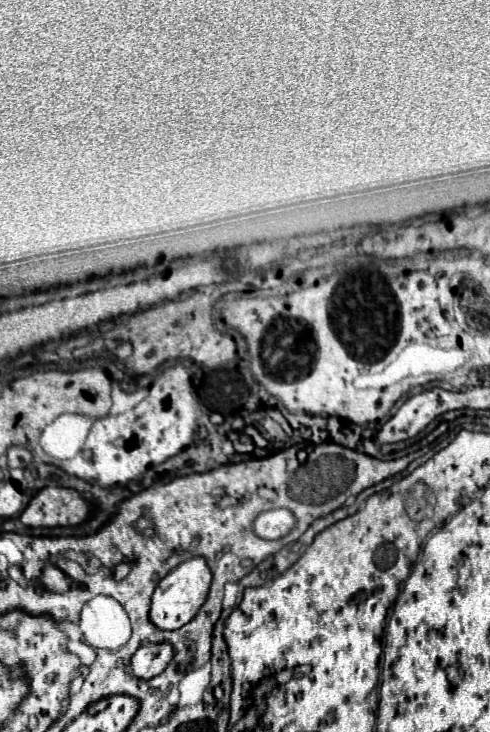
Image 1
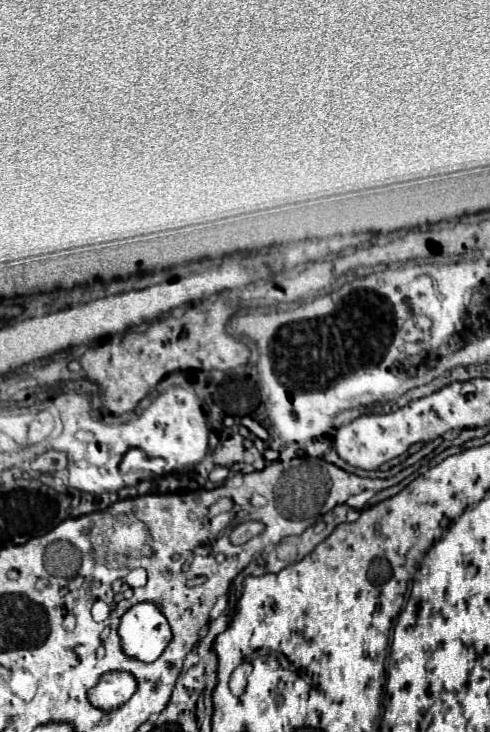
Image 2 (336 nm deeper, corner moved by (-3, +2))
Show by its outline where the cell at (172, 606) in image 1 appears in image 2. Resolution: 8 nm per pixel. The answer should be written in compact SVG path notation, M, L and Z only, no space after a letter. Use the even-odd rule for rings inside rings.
M141 602L121 616L117 630L121 648L129 658L155 662L171 642L171 628L151 602Z

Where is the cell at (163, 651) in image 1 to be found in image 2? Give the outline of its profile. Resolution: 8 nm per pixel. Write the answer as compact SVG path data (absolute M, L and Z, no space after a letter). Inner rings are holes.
M111 672L99 678L99 682L87 692L87 698L91 706L111 712L121 704L125 704L133 692L135 692L135 678L131 678L131 674Z

